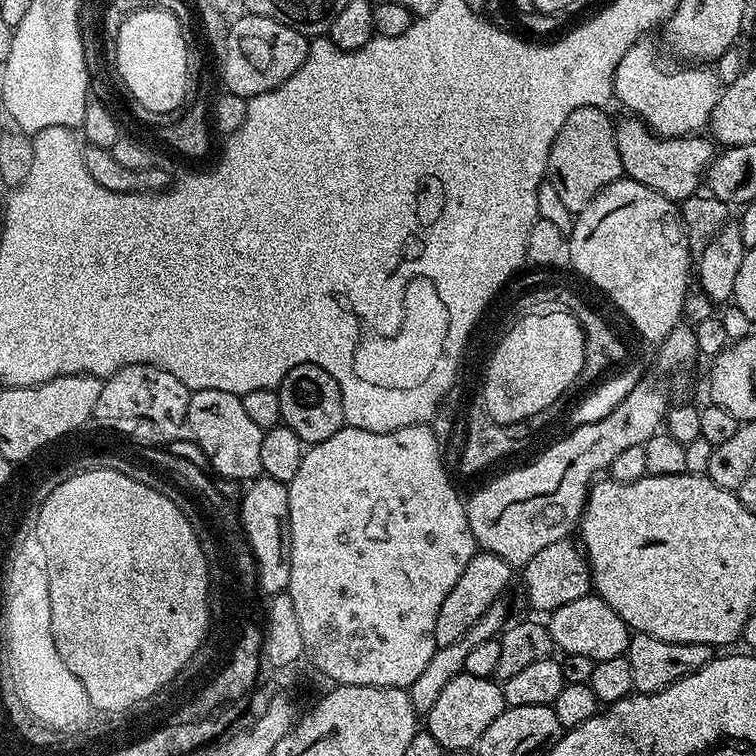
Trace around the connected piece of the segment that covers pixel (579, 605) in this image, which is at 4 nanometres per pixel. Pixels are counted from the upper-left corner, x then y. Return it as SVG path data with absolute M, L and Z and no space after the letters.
M589 594L582 598L574 598L574 602L566 602L566 606L558 606L547 617L548 632L552 636L553 645L561 648L564 654L586 654L591 660L605 660L625 655L628 650L630 629L622 618L611 608L599 594Z

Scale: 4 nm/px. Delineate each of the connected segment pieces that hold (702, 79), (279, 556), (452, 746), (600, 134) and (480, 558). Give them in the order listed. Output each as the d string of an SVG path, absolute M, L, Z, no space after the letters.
M636 41L616 64L612 79L615 99L629 108L635 119L643 120L657 136L690 136L709 127L712 111L722 91L722 81L708 66L680 66L675 68L660 57L660 52L648 41Z
M261 475L247 485L244 497L238 503L238 519L244 539L252 549L256 561L256 578L261 593L280 594L290 582L290 498L288 486L274 478Z
M462 671L446 682L442 694L438 694L434 706L430 706L426 713L426 730L434 734L434 739L449 753L460 752L463 748L472 750L478 738L482 738L486 726L490 726L490 722L494 722L494 718L498 718L505 707L504 689L495 679L474 678L474 674Z
M594 104L574 110L574 114L562 122L562 130L558 130L554 144L550 146L547 183L552 184L562 197L566 210L574 214L582 211L607 184L624 176L622 158L618 158L614 120L604 111L603 107Z
M477 551L476 556L470 558L466 570L462 570L462 578L454 582L454 590L446 594L446 602L442 602L442 610L438 610L434 622L436 647L445 648L462 639L474 626L474 622L478 622L478 618L482 618L482 614L486 614L486 610L490 610L490 606L503 597L500 595L507 590L508 583L512 580L512 572L514 572L513 565L498 558L498 554Z

